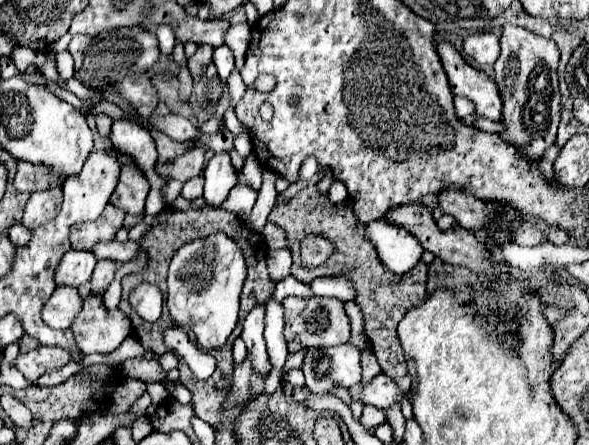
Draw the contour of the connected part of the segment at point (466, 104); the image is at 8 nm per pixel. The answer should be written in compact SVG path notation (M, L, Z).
M455 96L455 112L459 118L465 118L469 114L475 114L475 106L471 100L467 98L461 98L461 96Z

